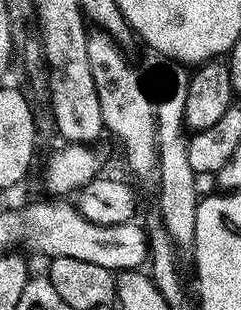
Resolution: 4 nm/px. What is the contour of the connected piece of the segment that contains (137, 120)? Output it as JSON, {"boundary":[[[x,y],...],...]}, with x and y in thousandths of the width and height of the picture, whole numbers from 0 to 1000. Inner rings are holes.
{"boundary":[[[390,97],[361,132],[361,197],[378,203],[378,248],[394,255],[394,287],[411,287],[411,339],[427,348],[427,390],[436,419],[452,435],[469,432],[502,458],[519,484],[519,513],[535,539],[568,565],[602,565],[618,548],[656,535],[651,506],[651,352],[639,323],[618,323],[602,281],[564,229],[519,194],[502,171],[506,155],[490,148],[465,113],[432,100]]]}

